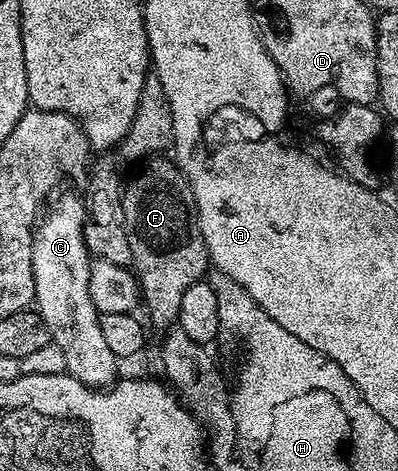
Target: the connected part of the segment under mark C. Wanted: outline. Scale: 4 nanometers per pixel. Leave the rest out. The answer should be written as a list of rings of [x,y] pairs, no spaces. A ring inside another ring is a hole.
[[[65,194],[51,206],[44,211],[33,231],[35,310],[43,324],[47,324],[52,345],[61,349],[64,369],[68,374],[79,379],[84,386],[109,388],[118,377],[119,359],[113,355],[111,348],[107,348],[101,315],[91,300],[91,255],[84,240],[85,206],[77,194]]]

